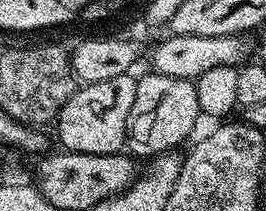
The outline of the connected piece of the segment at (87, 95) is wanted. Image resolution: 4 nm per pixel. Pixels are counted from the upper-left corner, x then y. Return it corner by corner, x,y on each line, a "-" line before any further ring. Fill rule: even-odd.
131,73
81,85
66,99
55,119
56,134
65,150
83,154
118,154
126,146
130,108
134,108
136,78

